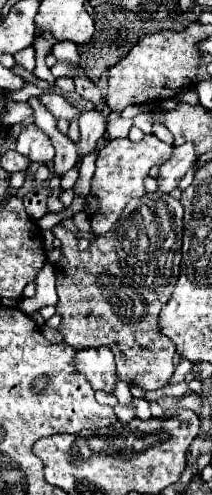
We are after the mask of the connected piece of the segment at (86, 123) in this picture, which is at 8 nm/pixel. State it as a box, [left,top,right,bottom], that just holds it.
[76,109,106,159]

